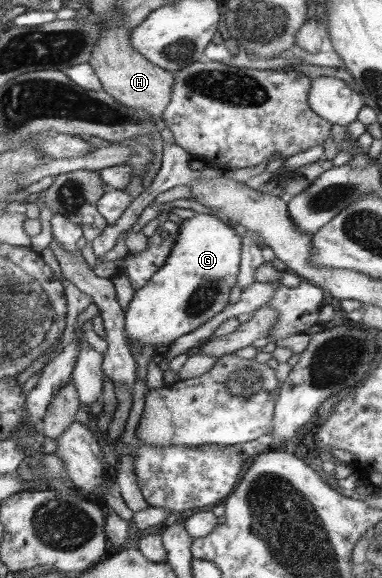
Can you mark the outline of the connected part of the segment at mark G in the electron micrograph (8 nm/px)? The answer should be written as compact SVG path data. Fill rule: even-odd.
M196 213L179 224L178 237L166 263L146 286L135 290L125 312L126 337L132 342L151 344L154 349L170 345L182 335L212 320L229 304L229 294L239 280L243 240L226 219Z

